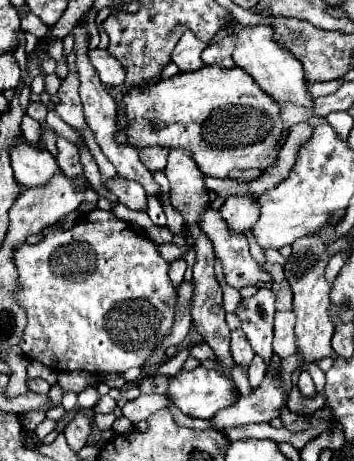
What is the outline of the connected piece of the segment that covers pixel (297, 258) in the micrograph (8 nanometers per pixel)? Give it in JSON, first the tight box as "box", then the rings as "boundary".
{"box":[284,235,334,363],"boundary":[[[312,235],[300,237],[298,241],[294,241],[292,249],[294,251],[288,259],[288,265],[284,267],[284,275],[294,291],[294,313],[296,313],[294,333],[296,333],[296,347],[298,347],[296,353],[302,357],[304,363],[316,363],[332,355],[330,337],[334,333],[334,325],[328,317],[330,283],[324,279],[324,269],[330,257],[326,253],[326,245]]]}

